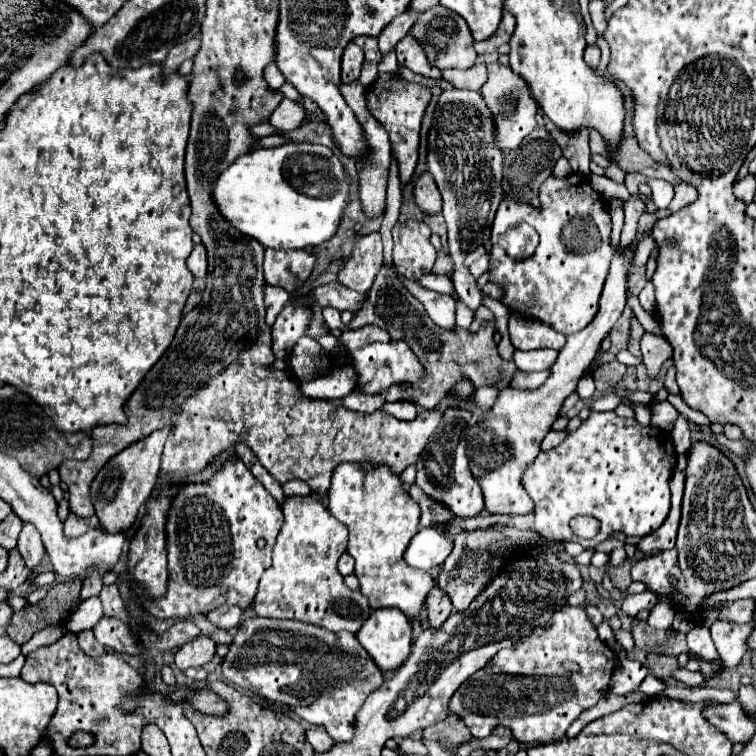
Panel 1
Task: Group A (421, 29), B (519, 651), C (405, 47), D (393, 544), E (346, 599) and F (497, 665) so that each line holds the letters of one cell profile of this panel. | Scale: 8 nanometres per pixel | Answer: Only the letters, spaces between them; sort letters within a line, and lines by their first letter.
A
B F
C
D
E

